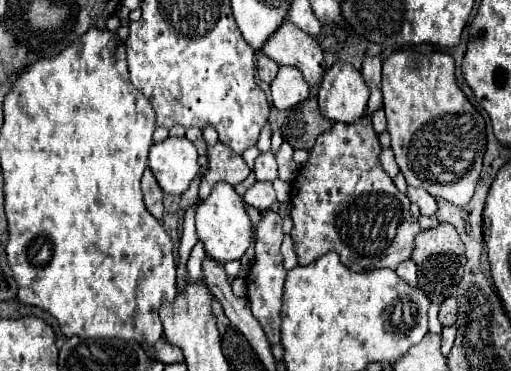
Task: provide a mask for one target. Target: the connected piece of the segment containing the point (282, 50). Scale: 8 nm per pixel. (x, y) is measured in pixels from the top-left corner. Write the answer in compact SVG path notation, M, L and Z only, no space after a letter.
M284 21L280 29L276 29L272 37L268 37L262 53L274 59L278 65L300 69L310 83L322 77L324 57L318 41L290 21Z

